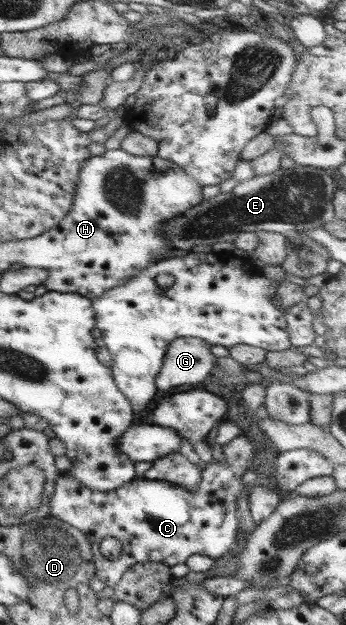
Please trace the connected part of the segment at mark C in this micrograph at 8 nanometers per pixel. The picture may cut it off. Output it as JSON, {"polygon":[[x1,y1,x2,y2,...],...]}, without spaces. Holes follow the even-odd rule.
{"polygon":[[243,433,234,437,232,441,224,443,221,449,224,454,224,464,221,461,208,462,200,471,198,488,192,492,168,481,145,480,144,478,130,480,110,492,91,491,82,487,67,472,60,472,54,479,54,492,49,502,49,517,70,525,84,535,90,544,91,555,94,558,93,575,110,588,120,580,128,567,135,564,152,562,171,567,176,564,184,564,186,559,194,554,204,555,212,560,222,558,236,545,235,543,241,535,235,517,235,502,237,494,244,489,240,478,244,472,253,468,256,454,252,443],[105,537,116,539,122,546,121,555,117,559,111,561,98,555,97,546]]}

